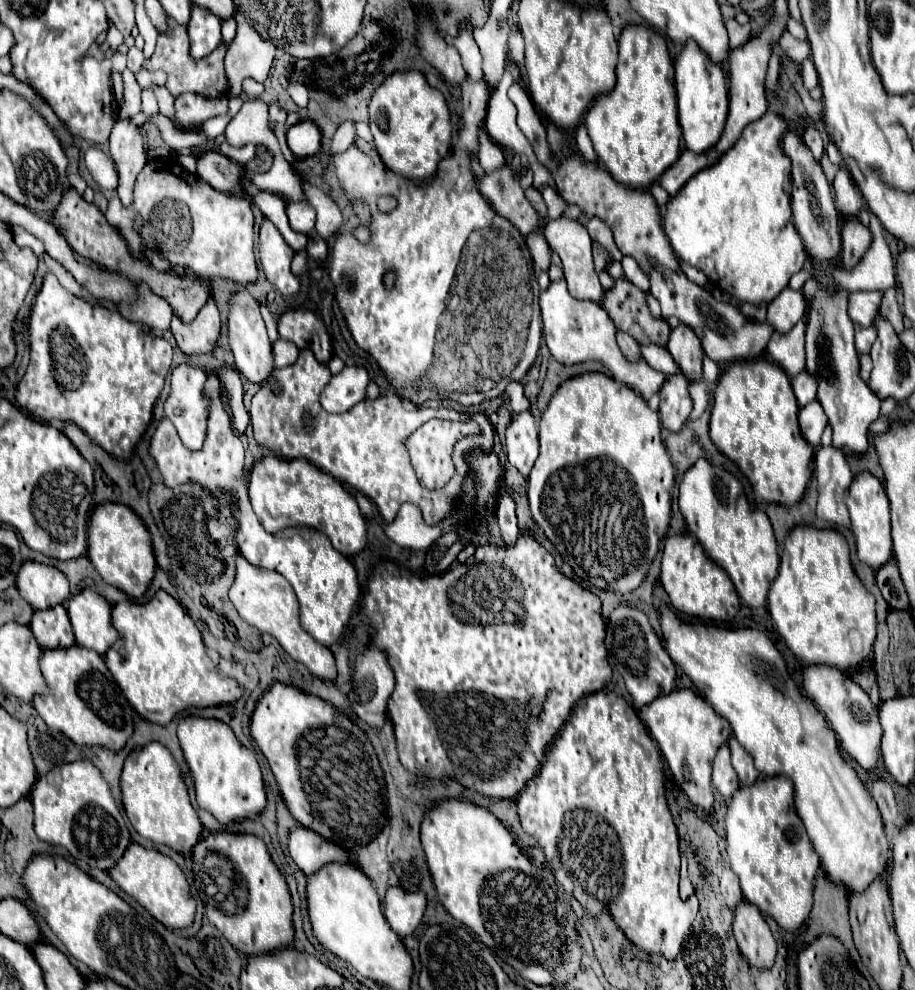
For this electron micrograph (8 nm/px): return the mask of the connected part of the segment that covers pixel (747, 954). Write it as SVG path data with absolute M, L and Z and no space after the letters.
M745 900L735 910L733 932L737 946L751 968L767 970L773 966L777 954L775 938L761 912Z

